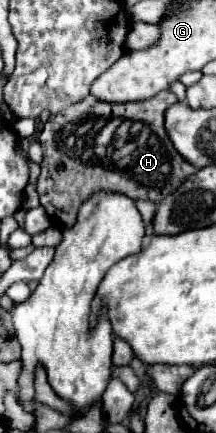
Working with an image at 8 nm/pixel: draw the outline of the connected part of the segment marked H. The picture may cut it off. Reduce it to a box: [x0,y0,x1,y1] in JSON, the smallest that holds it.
[37,91,197,227]

